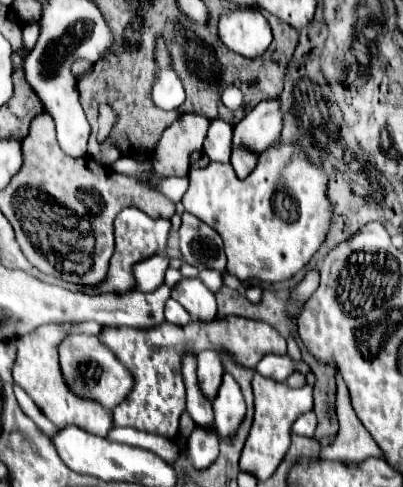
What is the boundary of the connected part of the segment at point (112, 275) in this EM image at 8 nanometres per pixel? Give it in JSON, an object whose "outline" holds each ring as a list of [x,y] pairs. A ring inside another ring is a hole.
{"outline":[[[126,207],[118,213],[116,221],[114,221],[114,237],[116,237],[116,251],[112,255],[110,261],[110,271],[108,277],[96,285],[92,291],[94,293],[102,293],[102,291],[110,291],[110,293],[128,293],[134,291],[136,287],[136,279],[134,279],[134,265],[148,259],[150,255],[156,255],[160,251],[166,249],[166,241],[168,241],[168,231],[170,231],[170,221],[166,219],[152,219],[146,213],[142,213],[136,207]]]}

